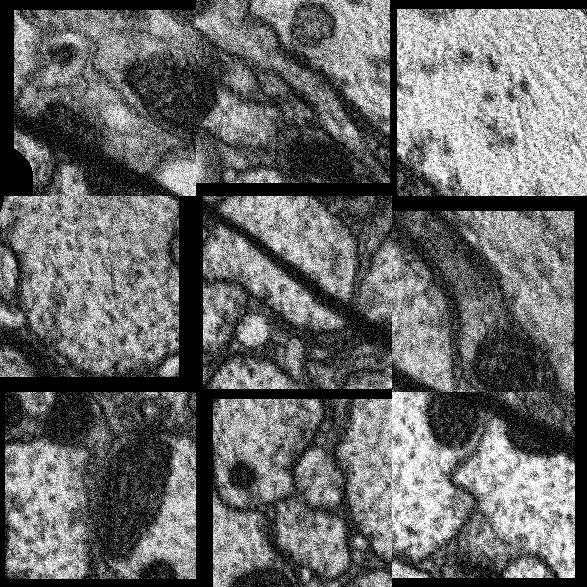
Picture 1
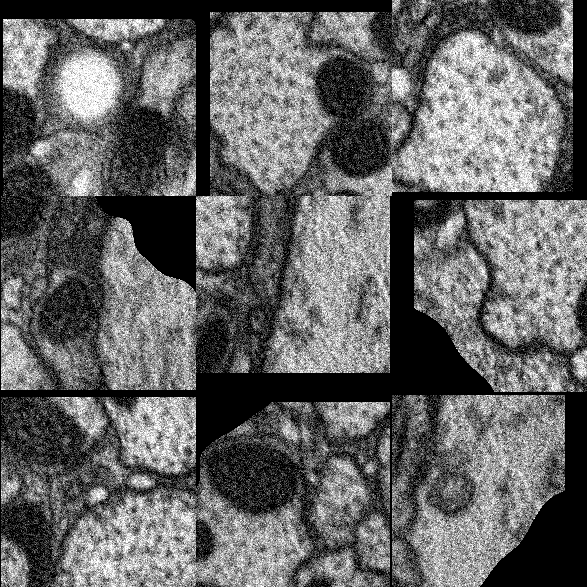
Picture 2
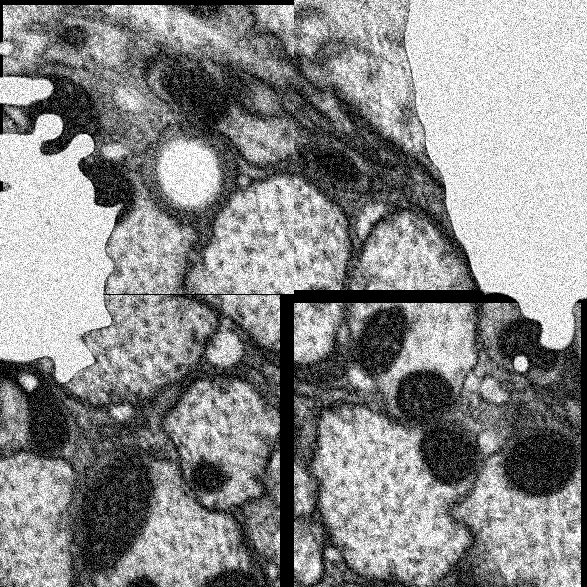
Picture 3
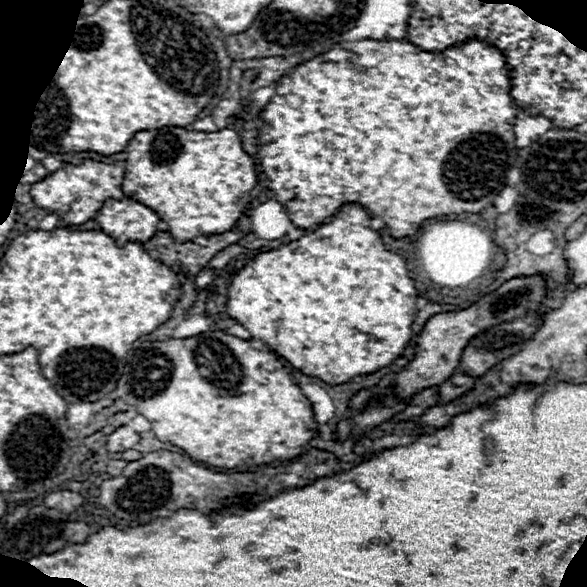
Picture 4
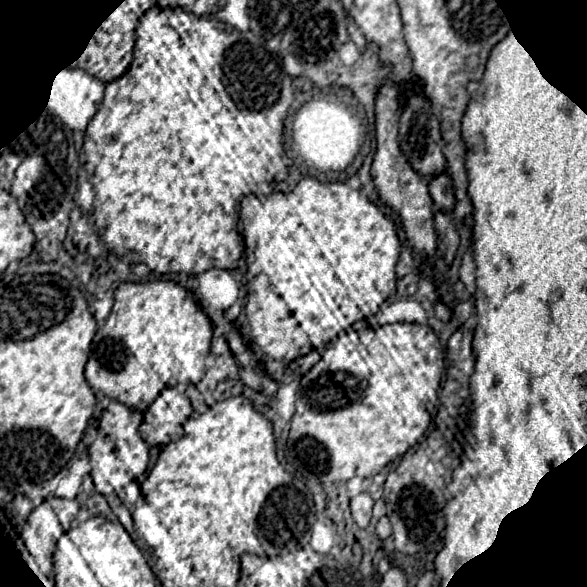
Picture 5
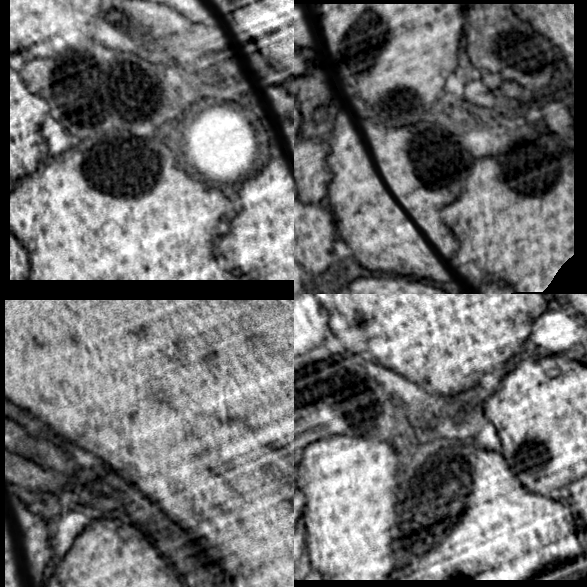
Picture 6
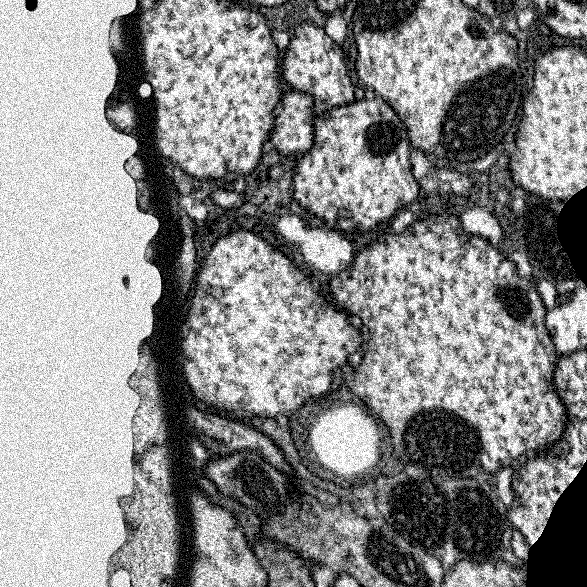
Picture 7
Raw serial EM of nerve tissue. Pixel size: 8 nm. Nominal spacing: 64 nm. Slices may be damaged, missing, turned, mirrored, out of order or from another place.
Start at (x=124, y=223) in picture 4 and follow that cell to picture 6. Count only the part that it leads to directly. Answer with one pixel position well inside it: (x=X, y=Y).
(x=311, y=176)

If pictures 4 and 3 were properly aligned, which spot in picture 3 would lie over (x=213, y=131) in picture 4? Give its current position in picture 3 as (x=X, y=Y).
(x=171, y=440)

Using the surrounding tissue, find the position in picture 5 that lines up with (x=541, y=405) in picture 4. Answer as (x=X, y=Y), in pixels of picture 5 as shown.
(x=494, y=110)

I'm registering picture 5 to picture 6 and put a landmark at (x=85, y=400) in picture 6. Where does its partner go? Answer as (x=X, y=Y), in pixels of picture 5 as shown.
(x=510, y=239)

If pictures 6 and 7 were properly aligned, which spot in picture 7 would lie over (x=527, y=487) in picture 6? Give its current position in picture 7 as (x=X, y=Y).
(x=394, y=108)

